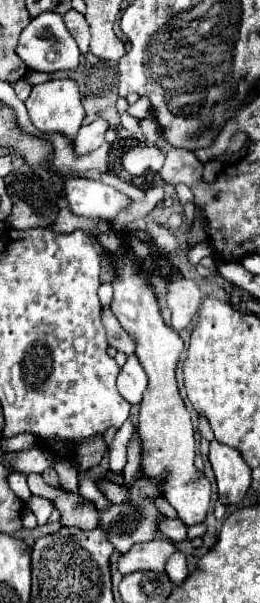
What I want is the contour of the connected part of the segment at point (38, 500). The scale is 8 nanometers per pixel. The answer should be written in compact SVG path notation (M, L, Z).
M31 496L27 504L37 518L37 526L45 526L47 520L49 520L49 514L53 510L53 502L47 500L47 498L41 498L41 496Z

